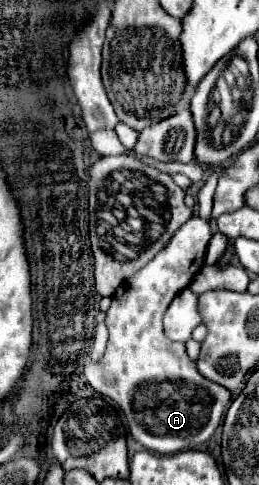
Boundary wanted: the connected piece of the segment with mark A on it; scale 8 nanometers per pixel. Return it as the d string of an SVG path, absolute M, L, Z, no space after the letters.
M191 218L171 238L169 246L165 246L165 250L161 250L161 254L157 254L157 258L153 258L149 266L145 266L145 270L139 270L133 278L129 278L129 282L123 282L117 288L111 300L111 308L107 310L107 318L105 318L105 326L109 330L107 350L99 362L85 366L87 382L99 394L113 398L125 412L129 420L131 436L147 450L155 450L159 454L175 454L175 452L189 450L189 448L195 448L197 444L207 442L217 430L223 410L227 402L231 400L231 392L225 386L211 382L199 374L195 362L185 352L185 344L173 342L163 334L163 314L169 308L171 300L181 290L185 290L195 278L195 274L201 270L211 236L213 232L211 232L209 222L201 218Z

